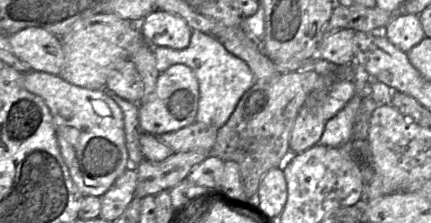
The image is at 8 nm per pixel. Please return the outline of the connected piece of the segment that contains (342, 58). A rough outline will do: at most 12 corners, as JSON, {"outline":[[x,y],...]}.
{"outline":[[354,30],[326,33],[316,57],[336,66],[354,62]]}

